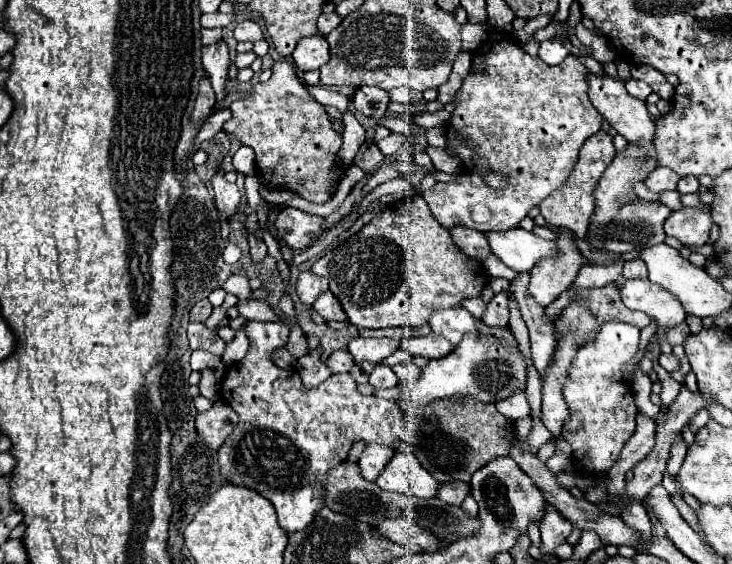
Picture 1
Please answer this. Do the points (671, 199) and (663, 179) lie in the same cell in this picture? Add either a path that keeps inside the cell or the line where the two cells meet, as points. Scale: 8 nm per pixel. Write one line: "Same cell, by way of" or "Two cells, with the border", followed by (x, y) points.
Two cells, with the border (659, 194), (664, 191), (677, 189)

